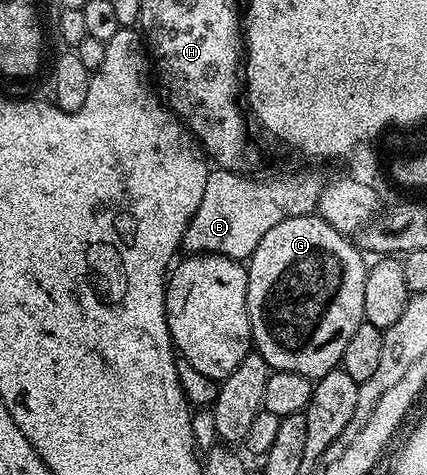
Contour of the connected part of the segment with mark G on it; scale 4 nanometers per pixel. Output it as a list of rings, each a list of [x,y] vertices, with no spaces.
[[[318,214],[288,217],[267,230],[257,248],[246,260],[248,285],[246,310],[252,327],[255,351],[268,364],[269,369],[290,374],[302,374],[317,381],[324,374],[341,367],[346,342],[358,326],[365,323],[366,278],[369,265],[364,264],[365,253],[345,233],[334,230]]]

